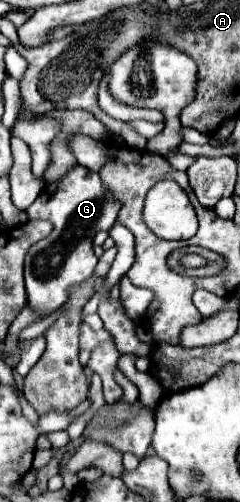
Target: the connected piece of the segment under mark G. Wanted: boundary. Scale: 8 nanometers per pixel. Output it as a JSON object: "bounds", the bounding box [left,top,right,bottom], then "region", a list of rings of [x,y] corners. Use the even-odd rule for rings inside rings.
{"bounds":[24,164,120,316],"region":[[[76,164],[72,170],[68,170],[68,174],[64,174],[64,178],[48,184],[26,212],[29,220],[50,220],[54,224],[52,234],[42,242],[32,244],[24,260],[30,306],[36,314],[44,316],[58,310],[68,300],[68,294],[76,284],[82,284],[94,276],[98,258],[94,254],[92,240],[96,232],[112,228],[120,212],[120,202],[116,202],[112,192],[100,182],[98,172]]]}

